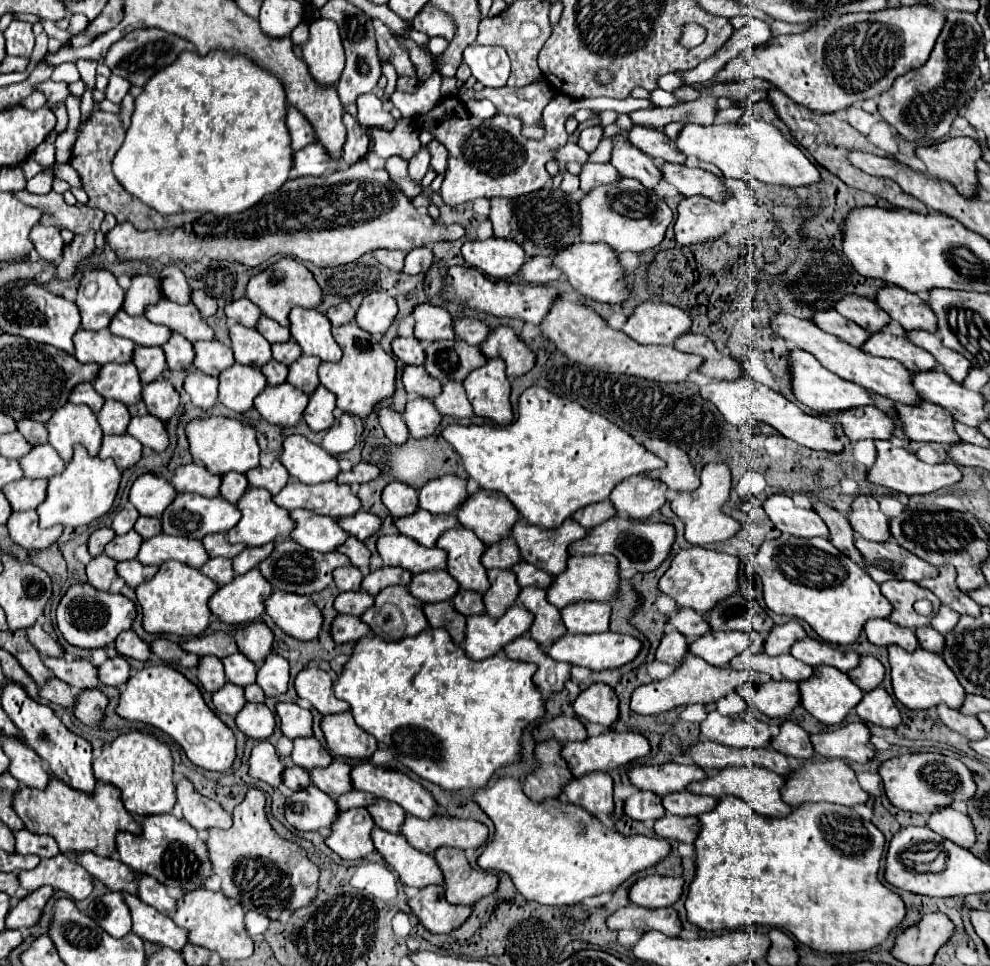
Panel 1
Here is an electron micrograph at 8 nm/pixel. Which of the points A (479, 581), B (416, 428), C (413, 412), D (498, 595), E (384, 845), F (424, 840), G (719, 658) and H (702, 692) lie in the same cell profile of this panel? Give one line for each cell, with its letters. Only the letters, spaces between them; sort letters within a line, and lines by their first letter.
A
B C
D
E
F
G
H

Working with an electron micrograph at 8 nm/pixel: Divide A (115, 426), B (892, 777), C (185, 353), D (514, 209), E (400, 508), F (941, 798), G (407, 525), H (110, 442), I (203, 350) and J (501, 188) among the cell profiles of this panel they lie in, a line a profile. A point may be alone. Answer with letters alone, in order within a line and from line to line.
A
B F
C
D
E
G
H
I
J

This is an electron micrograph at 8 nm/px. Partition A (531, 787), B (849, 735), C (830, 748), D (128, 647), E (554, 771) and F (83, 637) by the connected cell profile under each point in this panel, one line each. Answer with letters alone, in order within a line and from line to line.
A E
B C
D
F

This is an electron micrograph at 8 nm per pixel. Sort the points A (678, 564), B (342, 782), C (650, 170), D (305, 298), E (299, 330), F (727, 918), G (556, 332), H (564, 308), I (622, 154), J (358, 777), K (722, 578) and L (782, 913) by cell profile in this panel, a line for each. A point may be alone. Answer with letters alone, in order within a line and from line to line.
A K
B
C I
D
E
F L
G H
J

